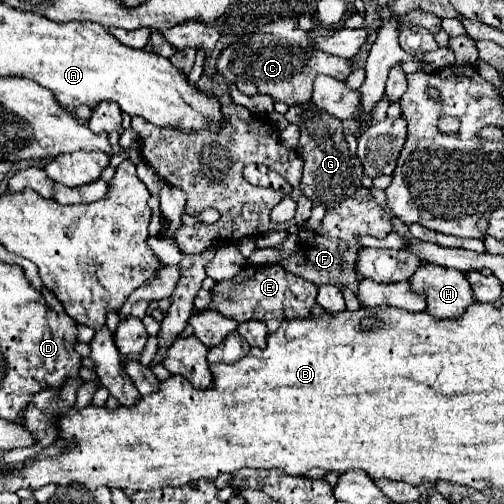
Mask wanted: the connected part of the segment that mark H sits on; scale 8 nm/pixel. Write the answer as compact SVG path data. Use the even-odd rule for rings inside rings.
M426 264L420 266L408 282L412 284L412 290L426 294L426 312L438 320L456 320L468 306L476 304L468 280L454 268Z

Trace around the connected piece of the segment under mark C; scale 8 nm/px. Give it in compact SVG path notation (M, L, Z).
M280 18L266 24L262 32L266 34L252 38L252 44L232 44L220 54L216 70L232 84L254 82L260 94L268 94L276 102L292 106L310 100L312 84L318 74L346 80L352 72L352 60L336 58L332 54L320 52L318 48L312 48L312 44L308 44L306 30L298 26L298 18Z

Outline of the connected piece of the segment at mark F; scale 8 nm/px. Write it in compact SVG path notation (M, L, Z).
M360 188L352 198L342 200L336 208L328 208L314 236L308 242L306 240L300 242L300 252L288 260L280 260L280 266L296 276L302 276L304 280L314 282L316 286L334 284L334 286L340 286L340 290L350 288L356 294L356 288L364 278L356 272L356 258L362 248L358 238L360 236L386 238L392 230L390 220L392 220L390 212L372 198L370 190Z

